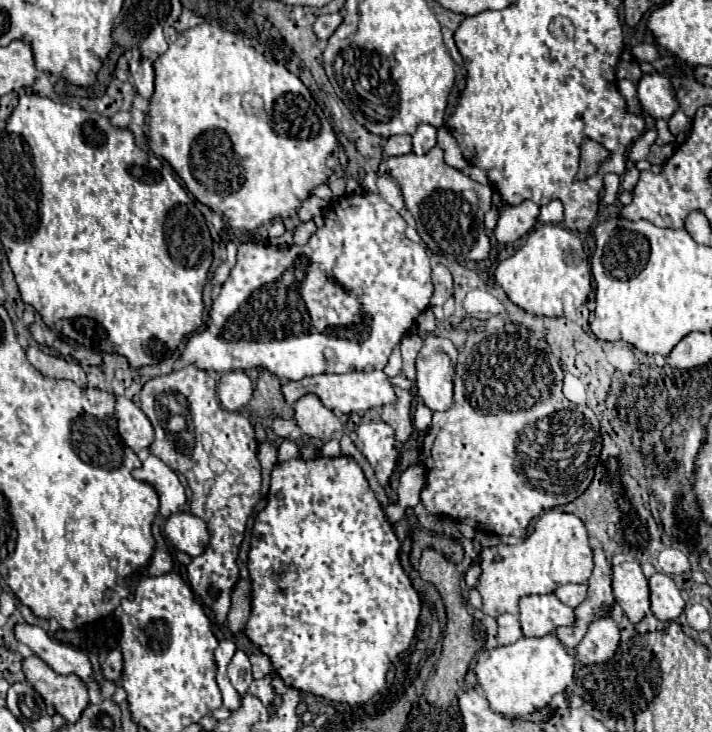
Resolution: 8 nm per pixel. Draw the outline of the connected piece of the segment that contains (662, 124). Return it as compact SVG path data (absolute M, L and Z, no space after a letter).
M657 120L655 126L658 131L658 137L655 140L656 144L662 146L675 141L675 137L670 133L670 130L668 129L666 120Z

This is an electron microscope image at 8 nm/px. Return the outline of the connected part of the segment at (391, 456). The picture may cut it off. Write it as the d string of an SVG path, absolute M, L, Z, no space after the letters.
M384 421L360 423L356 429L356 447L370 461L380 485L387 487L400 455L394 429Z

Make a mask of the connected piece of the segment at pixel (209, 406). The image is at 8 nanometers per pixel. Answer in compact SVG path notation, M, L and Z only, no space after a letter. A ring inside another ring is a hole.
M192 365L166 377L150 379L140 393L140 401L140 409L154 427L150 451L186 477L188 487L192 489L190 513L204 519L208 525L210 545L200 557L190 561L188 581L208 617L216 625L224 625L230 609L230 591L238 581L238 549L246 521L260 499L260 463L256 459L258 441L254 437L254 427L244 415L222 409L216 395L216 379ZM210 459L220 459L226 465L226 471L220 475L212 473Z

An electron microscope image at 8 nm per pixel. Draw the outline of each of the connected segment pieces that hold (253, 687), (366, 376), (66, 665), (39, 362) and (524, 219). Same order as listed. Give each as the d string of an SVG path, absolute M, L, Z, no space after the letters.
M264 677L264 679L254 679L254 681L250 683L250 687L248 687L248 693L256 695L266 707L268 707L268 705L272 703L272 699L274 699L274 689L272 689L268 677Z
M352 371L344 375L312 375L304 377L300 381L288 381L282 385L282 393L288 403L298 401L306 393L314 393L320 397L320 401L338 413L354 413L354 411L368 411L368 409L380 409L382 405L396 403L394 387L384 371Z
M16 625L16 639L24 645L28 645L42 661L46 661L56 673L60 675L78 675L90 691L100 691L100 683L94 679L94 669L82 651L78 651L72 645L60 643L52 637L42 627L34 625Z
M28 347L26 349L28 361L46 377L54 379L72 379L79 387L87 387L87 375L81 365L74 359L65 359L60 355L50 355L42 351L40 347Z
M524 201L520 205L500 205L500 217L494 229L498 243L514 243L526 235L538 221L538 205Z

